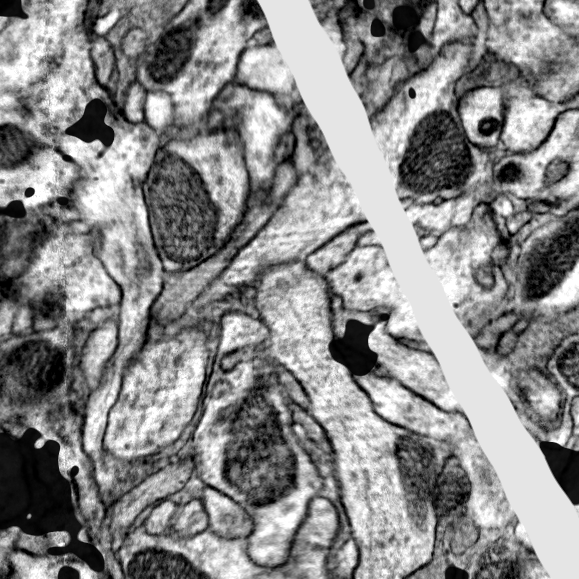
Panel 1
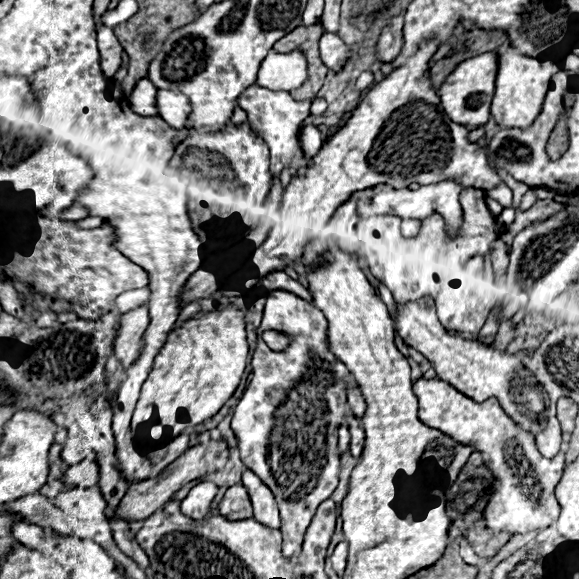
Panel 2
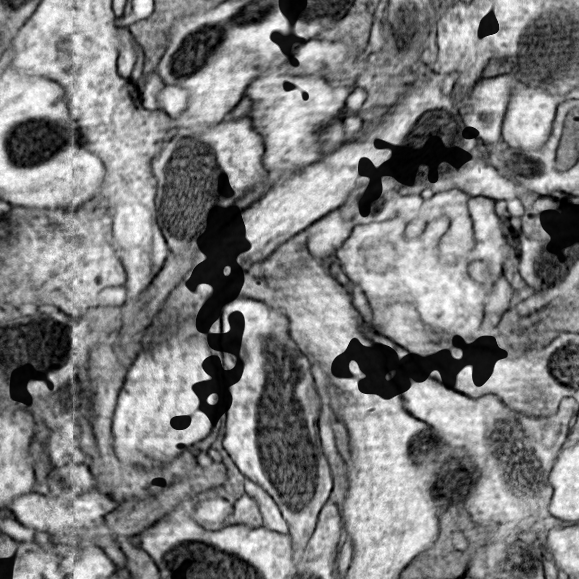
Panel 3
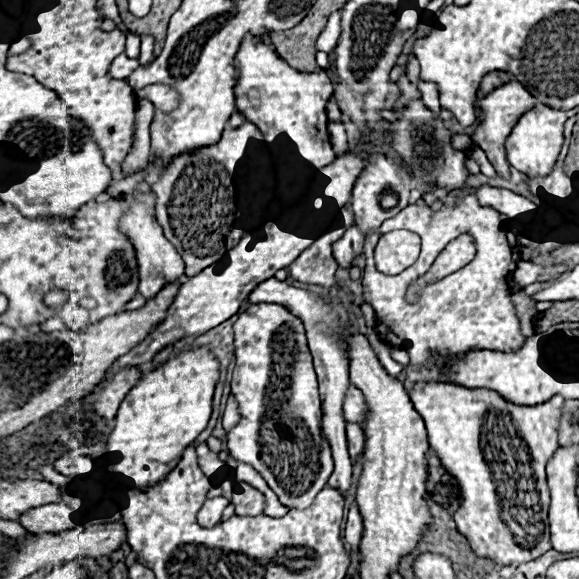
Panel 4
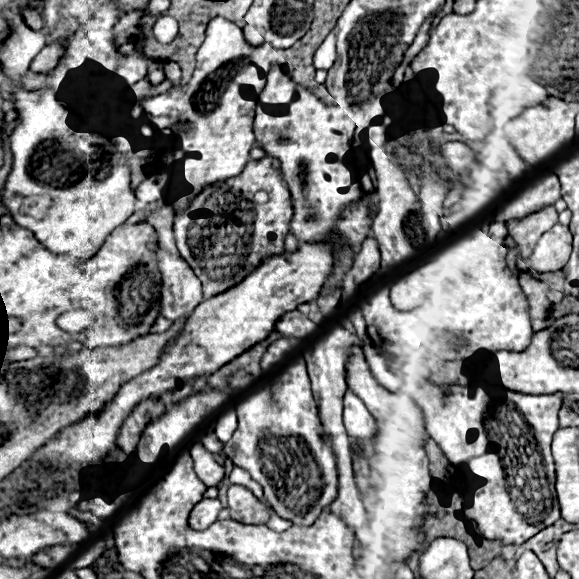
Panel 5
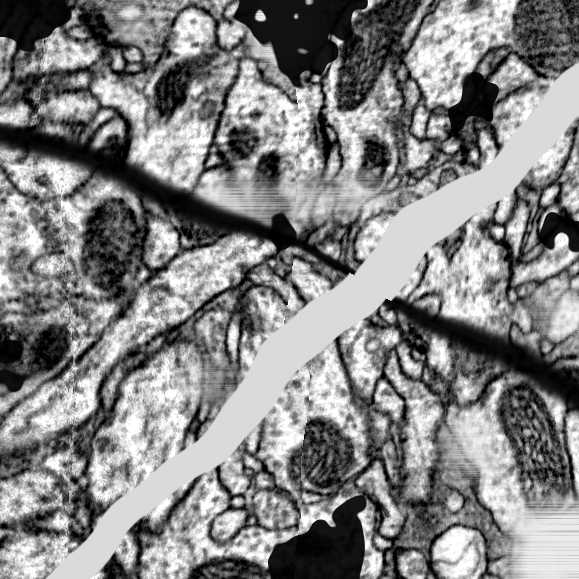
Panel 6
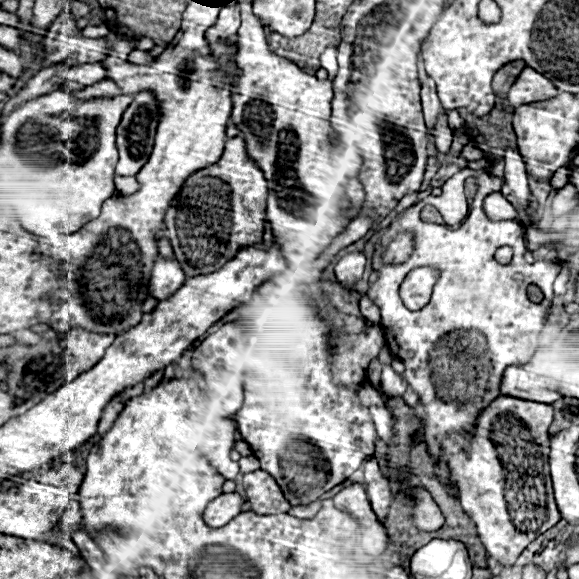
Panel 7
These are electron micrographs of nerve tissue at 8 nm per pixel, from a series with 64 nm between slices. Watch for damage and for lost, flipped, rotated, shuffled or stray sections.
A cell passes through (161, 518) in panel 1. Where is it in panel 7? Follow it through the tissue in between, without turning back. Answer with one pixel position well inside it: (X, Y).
(222, 510)

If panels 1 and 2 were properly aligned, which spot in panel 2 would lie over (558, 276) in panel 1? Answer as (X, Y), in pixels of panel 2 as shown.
(547, 267)

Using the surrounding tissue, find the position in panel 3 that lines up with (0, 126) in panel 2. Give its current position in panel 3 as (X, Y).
(15, 130)

